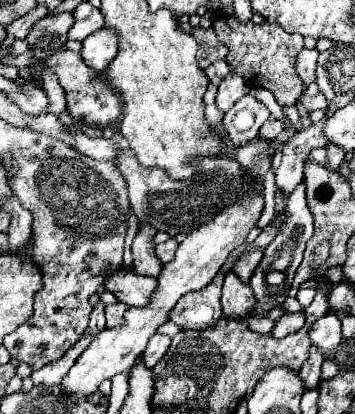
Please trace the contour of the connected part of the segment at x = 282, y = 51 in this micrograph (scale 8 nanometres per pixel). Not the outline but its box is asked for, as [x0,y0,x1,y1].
[213,16,303,106]

